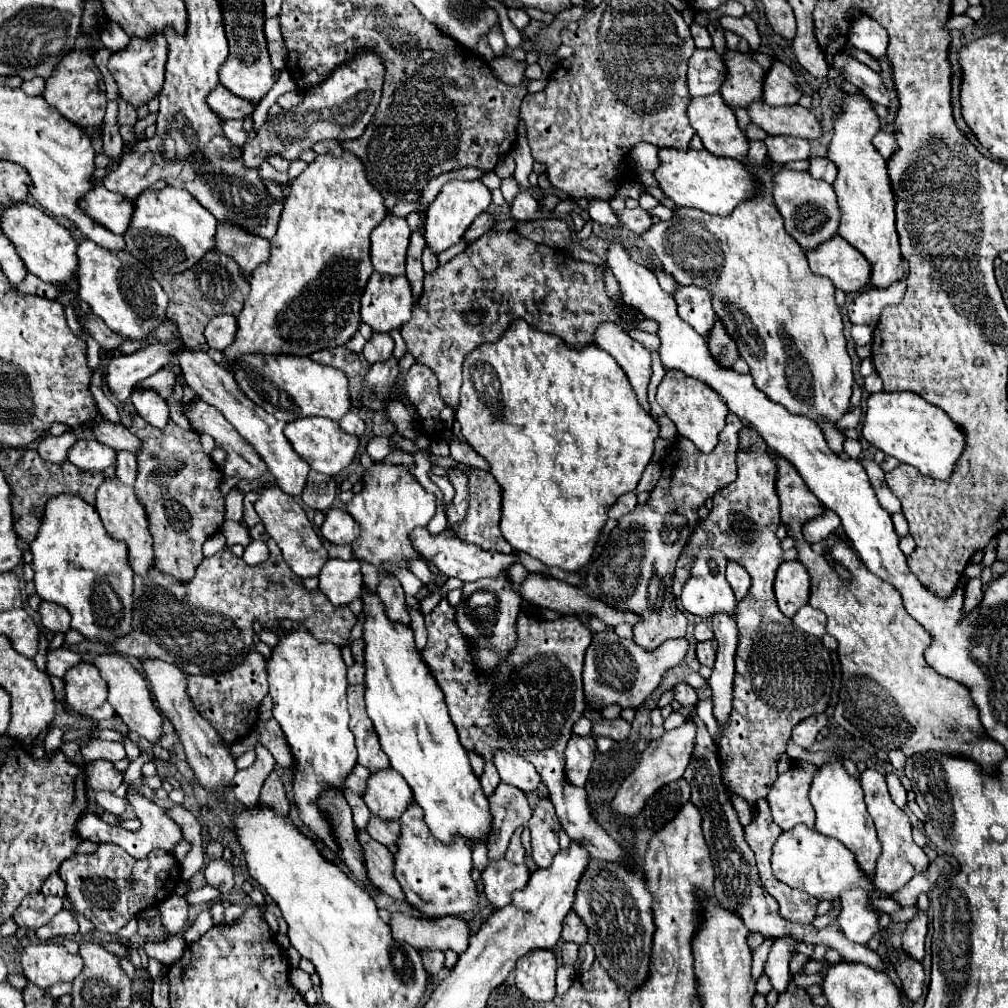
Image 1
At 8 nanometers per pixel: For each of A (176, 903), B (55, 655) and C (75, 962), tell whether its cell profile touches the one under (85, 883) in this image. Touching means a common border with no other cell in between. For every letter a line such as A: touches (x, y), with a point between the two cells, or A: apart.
A: touches (165, 898)
B: apart
C: apart

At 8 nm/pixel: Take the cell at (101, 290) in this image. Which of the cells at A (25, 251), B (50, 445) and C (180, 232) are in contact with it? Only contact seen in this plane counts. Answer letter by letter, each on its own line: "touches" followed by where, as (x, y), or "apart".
A: touches (76, 260)
B: apart
C: touches (140, 261)

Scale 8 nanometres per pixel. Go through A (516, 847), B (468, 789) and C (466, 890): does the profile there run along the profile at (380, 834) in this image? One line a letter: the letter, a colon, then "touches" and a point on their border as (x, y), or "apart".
A: apart
B: apart
C: touches (399, 832)

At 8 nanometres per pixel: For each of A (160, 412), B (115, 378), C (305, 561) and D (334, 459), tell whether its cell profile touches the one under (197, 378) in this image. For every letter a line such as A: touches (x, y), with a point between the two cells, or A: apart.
A: apart
B: touches (174, 351)
C: touches (283, 490)
D: touches (294, 449)

